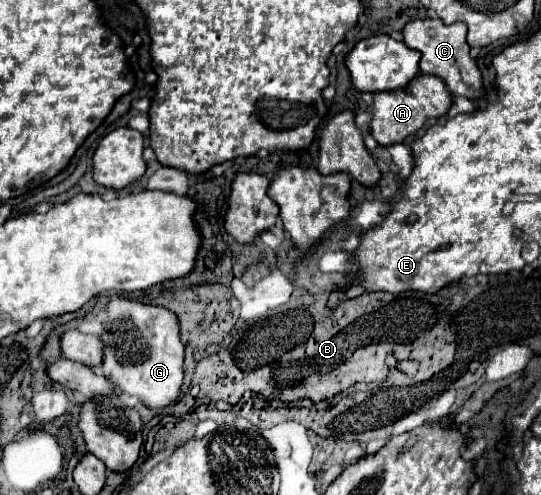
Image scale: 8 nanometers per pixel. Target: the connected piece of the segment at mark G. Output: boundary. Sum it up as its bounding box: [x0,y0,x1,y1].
[101,295,185,409]

